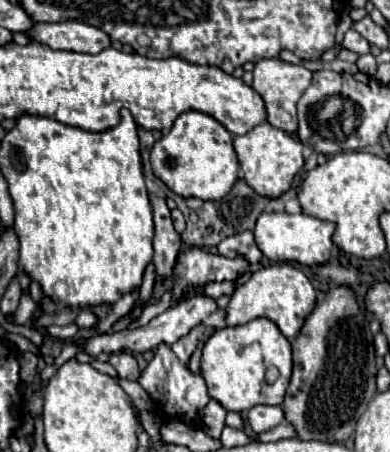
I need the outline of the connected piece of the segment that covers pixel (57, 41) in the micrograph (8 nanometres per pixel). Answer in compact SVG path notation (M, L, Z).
M82 21L66 23L38 23L32 39L52 49L76 51L76 53L100 53L112 45L112 39L98 27Z

